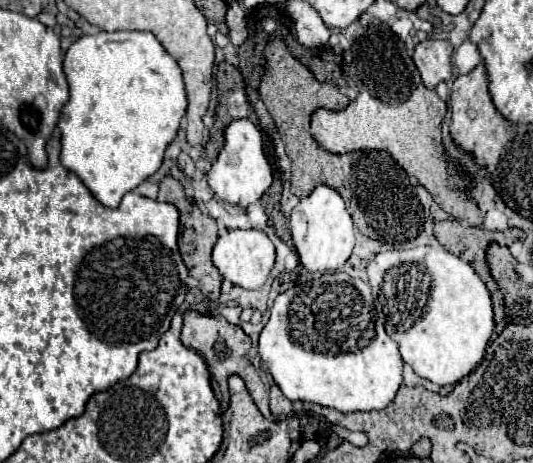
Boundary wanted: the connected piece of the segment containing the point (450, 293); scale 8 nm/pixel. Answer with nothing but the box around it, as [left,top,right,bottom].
[368,246,494,386]

